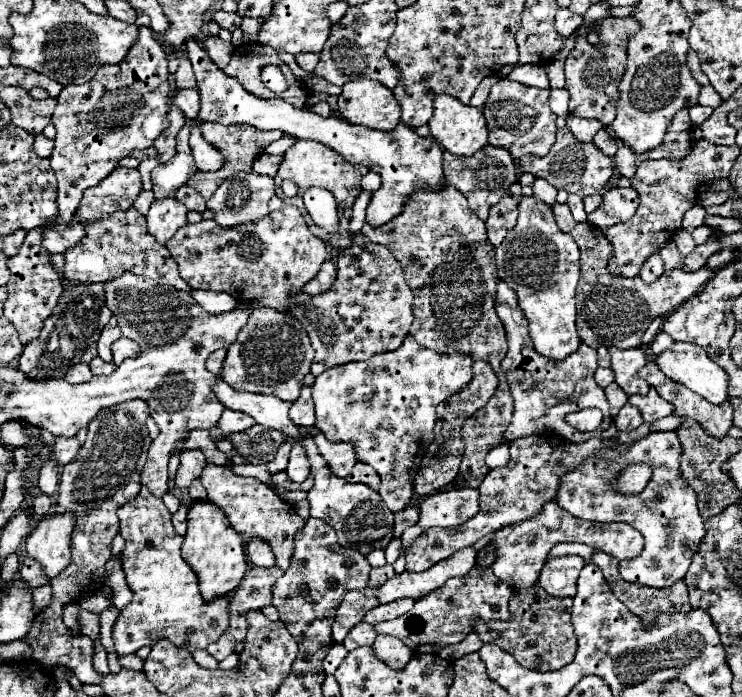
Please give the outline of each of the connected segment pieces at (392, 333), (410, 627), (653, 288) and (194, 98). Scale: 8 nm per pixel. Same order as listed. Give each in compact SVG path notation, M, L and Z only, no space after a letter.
M350 223L354 243L338 255L338 275L332 289L292 309L292 315L304 325L316 351L312 361L314 375L340 363L364 361L374 353L400 347L412 323L412 291L404 281L400 261L388 247L364 237L360 229L362 223Z
M474 567L474 575L448 579L440 591L432 591L432 595L420 597L408 615L376 623L374 629L380 635L398 637L404 645L408 645L414 653L438 653L438 647L446 647L452 643L460 643L478 621L488 619L508 619L508 599L512 589L500 583L490 567Z
M554 203L552 205L556 223L562 231L570 233L574 241L580 247L580 281L576 291L576 307L578 307L578 335L580 339L590 345L592 349L598 349L600 345L614 345L620 349L628 347L640 347L642 335L648 329L648 325L670 311L674 311L680 303L690 299L694 293L702 289L702 285L714 275L714 269L702 267L694 273L684 273L680 269L666 271L662 277L658 277L654 283L646 283L640 277L614 277L608 273L606 263L610 255L610 243L604 239L602 231L598 227L592 227L588 223L578 223L566 203Z
M176 89L172 95L172 103L184 111L186 117L196 119L196 111L200 109L200 99L196 89Z

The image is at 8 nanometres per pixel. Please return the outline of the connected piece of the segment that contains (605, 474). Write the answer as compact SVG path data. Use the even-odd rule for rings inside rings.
M676 431L650 433L648 437L636 441L630 449L618 447L606 455L590 457L576 471L564 475L560 485L560 495L556 503L572 513L578 519L588 521L620 521L632 525L644 537L644 549L638 557L630 561L620 561L618 571L624 581L644 583L648 587L668 587L684 579L692 553L698 549L700 539L704 537L704 519L698 511L696 491L686 483L680 471L682 447L676 437ZM644 463L650 465L652 477L642 493L624 495L616 491L616 475L628 465Z

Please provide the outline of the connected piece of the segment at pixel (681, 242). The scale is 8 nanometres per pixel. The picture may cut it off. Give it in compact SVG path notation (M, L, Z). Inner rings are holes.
M680 227L680 229L676 231L676 235L674 235L674 241L676 241L678 251L680 251L684 257L692 253L692 249L694 249L694 241L692 241L690 231L686 231L686 229L682 229L682 227Z

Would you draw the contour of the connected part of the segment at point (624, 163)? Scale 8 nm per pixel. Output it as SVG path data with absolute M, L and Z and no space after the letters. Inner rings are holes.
M618 143L618 153L616 153L614 161L616 161L618 171L624 177L630 177L630 179L634 177L634 173L636 173L636 155L628 147L624 147L622 143Z

